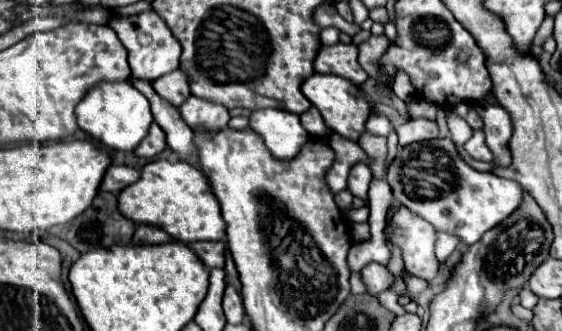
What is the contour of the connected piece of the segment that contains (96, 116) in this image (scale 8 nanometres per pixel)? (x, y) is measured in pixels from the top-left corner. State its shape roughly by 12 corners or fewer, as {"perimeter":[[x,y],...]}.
{"perimeter":[[129,81],[99,83],[75,115],[107,149],[133,151],[153,121]]}

